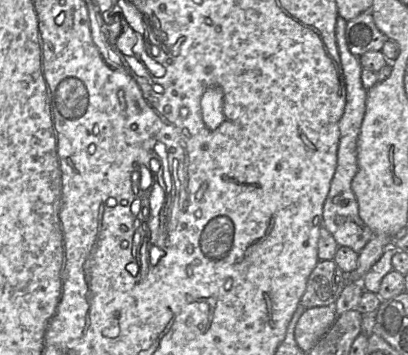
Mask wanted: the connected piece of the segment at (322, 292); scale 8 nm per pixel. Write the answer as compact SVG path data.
M319 260L308 277L300 303L306 309L334 306L347 278L334 260Z

